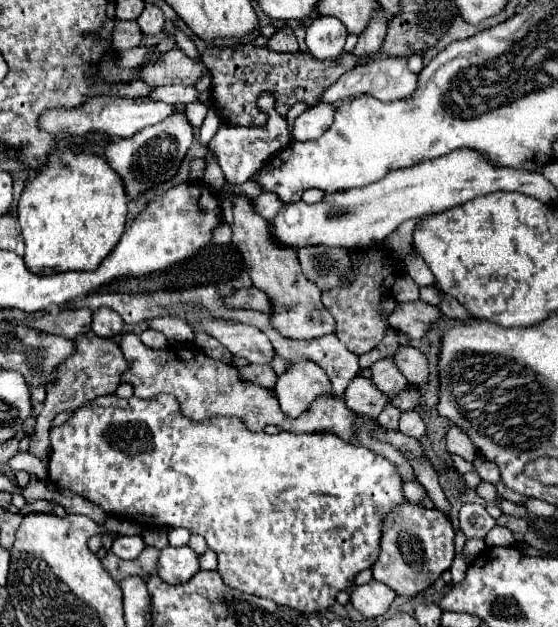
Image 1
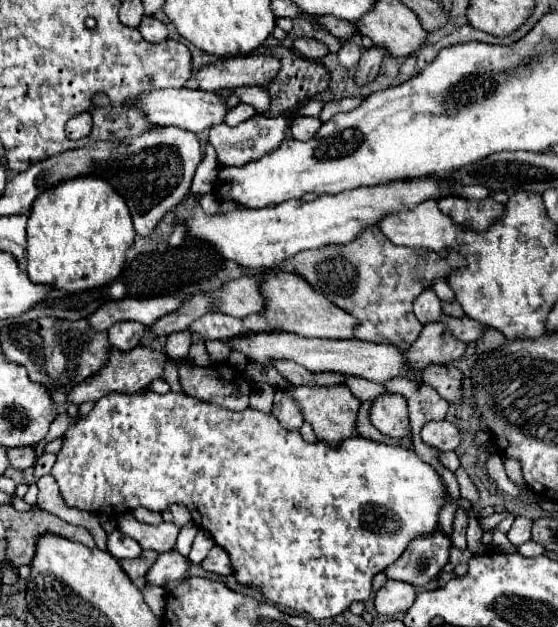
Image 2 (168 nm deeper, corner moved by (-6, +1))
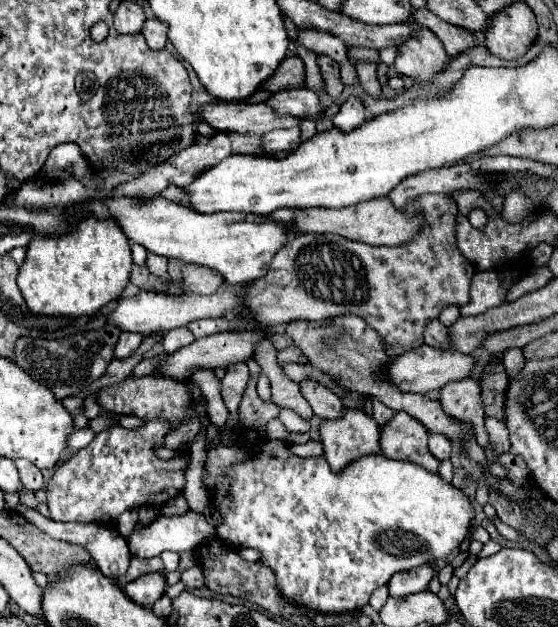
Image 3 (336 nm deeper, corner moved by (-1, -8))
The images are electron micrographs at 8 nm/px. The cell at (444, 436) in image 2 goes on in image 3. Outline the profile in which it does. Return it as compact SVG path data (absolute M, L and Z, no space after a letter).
M430 434L430 438L428 438L428 448L430 448L430 452L432 452L438 460L446 460L446 458L450 458L452 442L450 442L450 438L444 436L444 434Z

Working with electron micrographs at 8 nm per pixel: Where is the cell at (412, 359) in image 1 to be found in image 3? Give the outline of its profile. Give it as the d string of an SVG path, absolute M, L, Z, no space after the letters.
M464 378L464 380L448 382L446 386L442 386L438 402L440 402L444 414L448 414L450 418L454 418L462 424L464 422L472 424L478 446L486 448L488 434L484 428L484 410L482 410L478 392L480 392L478 382L472 378Z

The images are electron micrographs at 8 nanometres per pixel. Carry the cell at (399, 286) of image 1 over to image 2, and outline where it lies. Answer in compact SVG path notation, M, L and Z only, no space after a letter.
M423 291L415 303L413 303L413 309L415 309L415 317L425 325L425 323L433 323L433 321L439 321L443 317L443 309L441 309L441 299L431 291Z

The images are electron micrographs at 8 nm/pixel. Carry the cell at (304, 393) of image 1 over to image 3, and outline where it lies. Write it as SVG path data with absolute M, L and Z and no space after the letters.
M344 408L342 418L322 420L320 440L324 446L324 458L334 472L348 466L358 456L380 454L378 446L380 428L362 410Z

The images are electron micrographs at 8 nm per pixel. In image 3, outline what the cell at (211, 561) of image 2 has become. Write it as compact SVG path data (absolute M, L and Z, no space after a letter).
M194 566L182 574L182 582L188 588L202 588L204 586L204 570L200 566Z

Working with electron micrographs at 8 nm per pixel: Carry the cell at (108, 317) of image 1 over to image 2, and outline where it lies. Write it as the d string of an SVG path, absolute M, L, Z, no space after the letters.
M135 321L115 323L109 329L109 341L119 351L131 351L135 349L135 345L139 345L143 333L145 333L145 325L141 323L135 323Z

